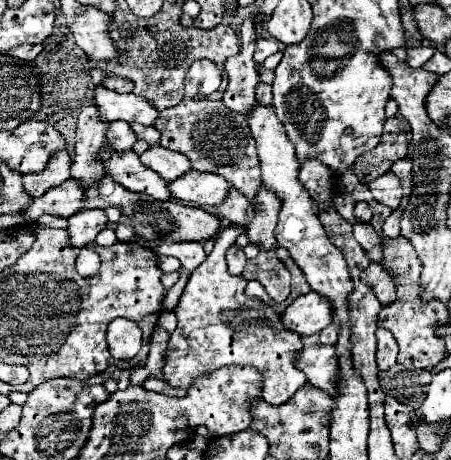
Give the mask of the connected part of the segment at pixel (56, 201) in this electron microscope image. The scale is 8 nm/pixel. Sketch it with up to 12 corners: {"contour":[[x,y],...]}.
{"contour":[[73,178],[35,198],[25,218],[73,216],[85,192]]}

